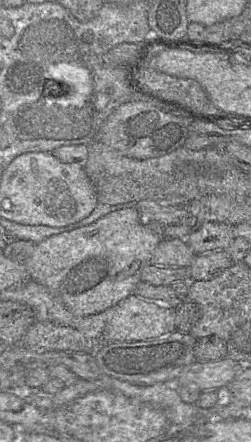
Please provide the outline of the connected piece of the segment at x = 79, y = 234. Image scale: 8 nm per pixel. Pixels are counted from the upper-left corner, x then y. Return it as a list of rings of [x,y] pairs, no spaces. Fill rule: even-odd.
[[[135,208],[111,212],[94,223],[53,235],[35,245],[25,261],[29,279],[48,288],[73,314],[86,316],[129,297],[162,236],[141,222]]]

